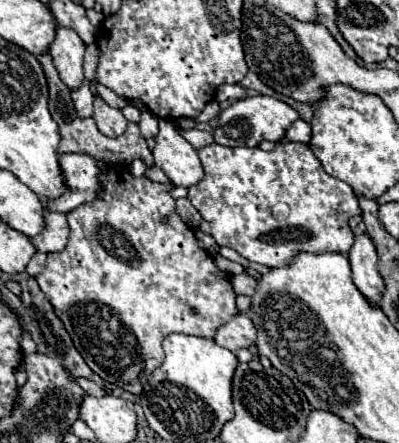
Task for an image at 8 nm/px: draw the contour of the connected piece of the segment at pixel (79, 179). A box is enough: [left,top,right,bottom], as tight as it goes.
[45,153,105,213]

